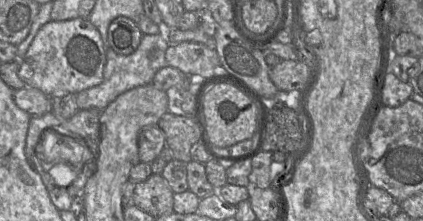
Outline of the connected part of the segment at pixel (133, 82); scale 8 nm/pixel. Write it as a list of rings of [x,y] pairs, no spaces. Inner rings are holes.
[[[144,34],[138,48],[130,55],[121,55],[113,49],[106,50],[106,65],[103,81],[92,88],[76,94],[77,105],[80,110],[96,108],[103,110],[119,95],[139,86],[151,84],[155,74],[163,67],[168,66],[165,53],[170,45],[161,35]]]

